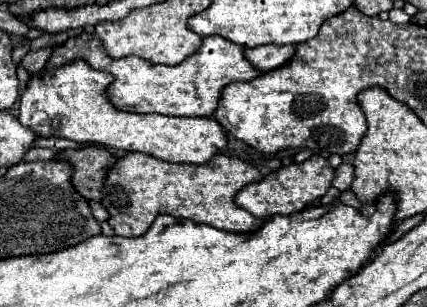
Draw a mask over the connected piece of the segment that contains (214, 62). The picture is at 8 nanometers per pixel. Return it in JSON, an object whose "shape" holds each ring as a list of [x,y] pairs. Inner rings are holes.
{"shape":[[[80,33],[76,39],[68,39],[64,45],[58,45],[54,49],[52,57],[46,63],[46,69],[60,67],[80,57],[86,59],[90,67],[108,71],[116,77],[116,81],[108,89],[108,97],[118,109],[132,113],[212,117],[218,107],[222,89],[228,83],[252,81],[258,75],[262,75],[256,67],[252,67],[252,63],[248,63],[244,47],[238,47],[238,43],[230,43],[220,35],[204,37],[202,47],[194,55],[190,55],[176,67],[168,67],[168,65],[150,65],[150,61],[144,61],[134,55],[124,59],[112,59],[110,55],[104,53],[102,41],[94,33]]]}

